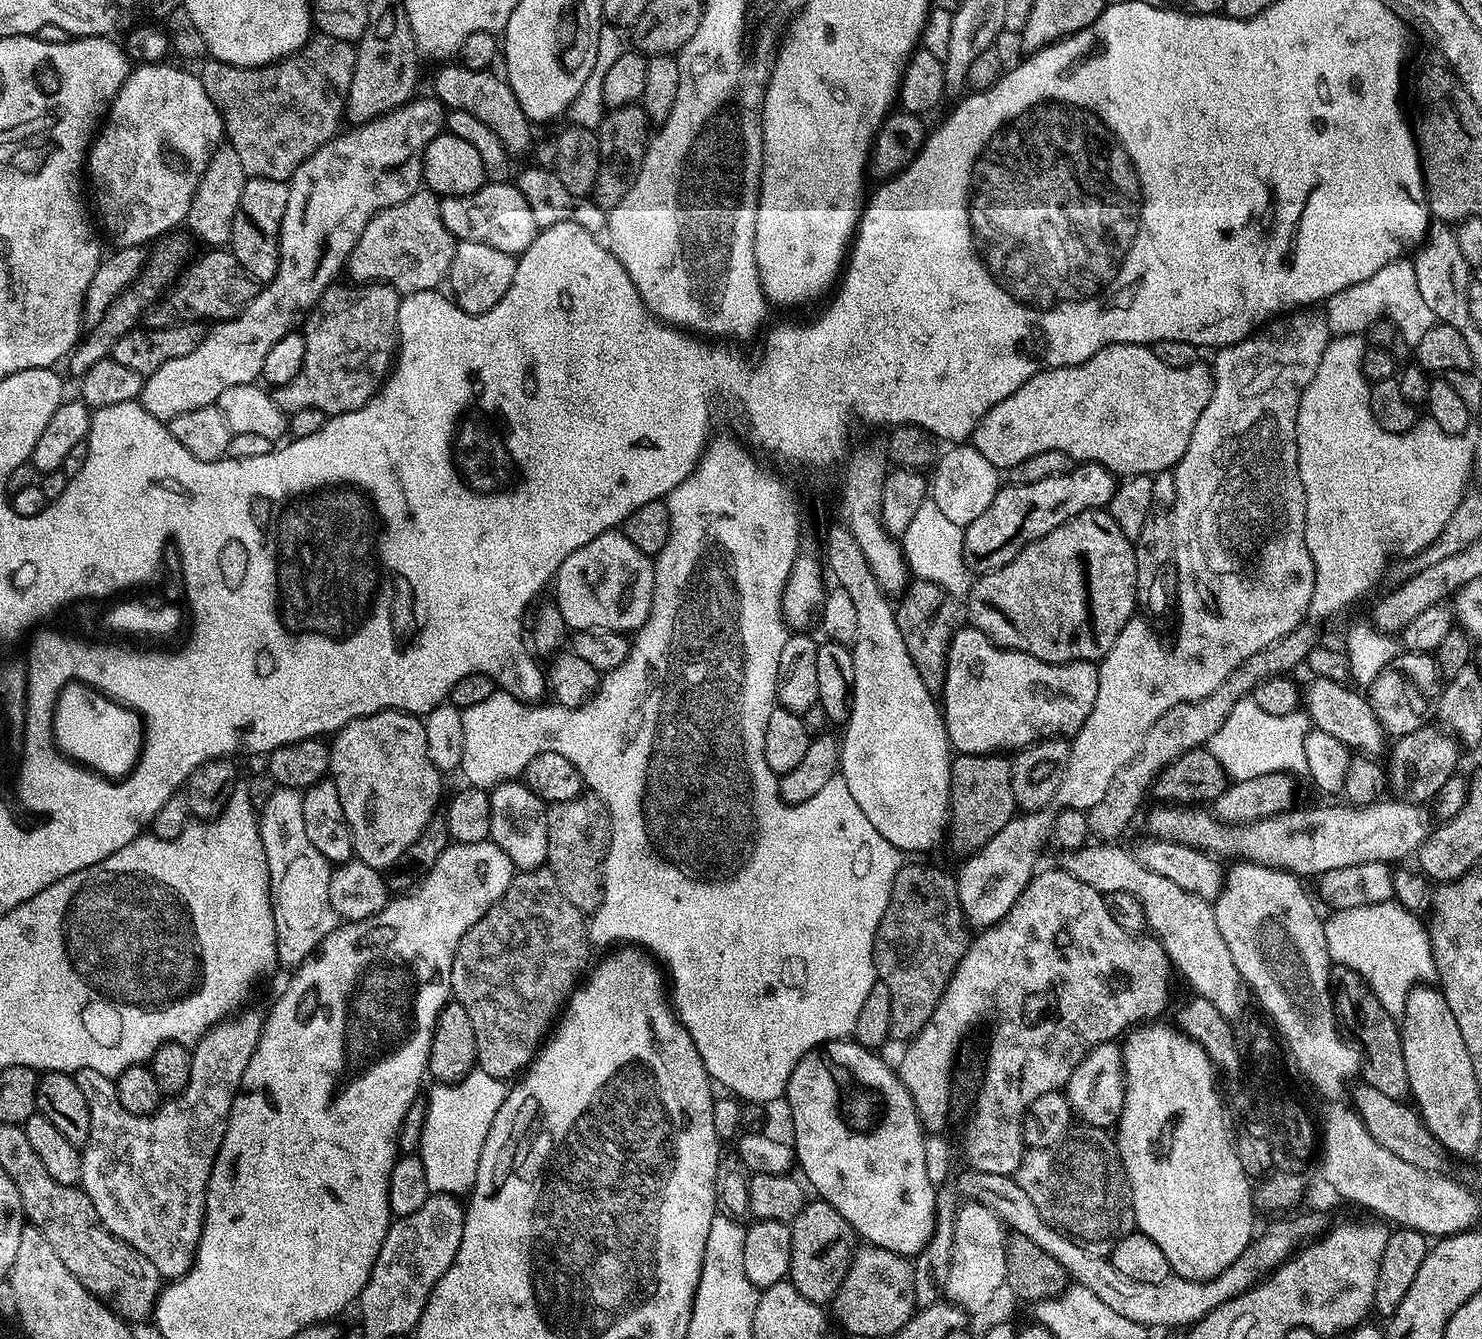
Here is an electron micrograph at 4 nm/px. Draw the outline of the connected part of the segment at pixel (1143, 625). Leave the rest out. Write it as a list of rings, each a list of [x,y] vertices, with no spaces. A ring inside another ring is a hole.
[[[1300,310],[1295,314],[1284,314],[1279,318],[1269,320],[1267,324],[1253,332],[1251,336],[1247,336],[1242,342],[1231,344],[1229,348],[1219,349],[1215,353],[1216,364],[1211,365],[1214,381],[1212,397],[1206,406],[1206,410],[1202,410],[1202,418],[1198,418],[1198,426],[1194,426],[1194,434],[1190,438],[1190,446],[1186,446],[1186,454],[1182,454],[1179,464],[1174,469],[1176,478],[1174,499],[1176,505],[1170,517],[1173,532],[1171,532],[1171,535],[1174,537],[1176,547],[1181,553],[1200,551],[1194,553],[1193,556],[1186,557],[1185,560],[1183,557],[1182,560],[1183,567],[1185,564],[1186,567],[1192,568],[1193,573],[1181,571],[1178,576],[1178,600],[1179,603],[1180,600],[1184,603],[1180,608],[1180,644],[1174,645],[1168,652],[1167,646],[1160,644],[1159,638],[1148,629],[1147,622],[1149,623],[1149,621],[1147,619],[1144,619],[1144,621],[1133,618],[1126,622],[1126,626],[1122,626],[1114,646],[1104,655],[1103,660],[1099,661],[1098,696],[1094,698],[1092,713],[1088,715],[1079,732],[1071,737],[1068,761],[1064,767],[1064,773],[1060,779],[1054,801],[1055,807],[1058,806],[1057,809],[1072,809],[1087,813],[1089,808],[1093,808],[1102,800],[1106,790],[1110,788],[1110,782],[1114,778],[1114,774],[1118,770],[1122,770],[1122,766],[1126,766],[1131,762],[1134,754],[1138,754],[1141,740],[1150,730],[1150,726],[1154,726],[1154,722],[1158,722],[1158,718],[1162,718],[1162,714],[1166,714],[1171,708],[1179,704],[1193,704],[1210,694],[1214,694],[1214,690],[1218,690],[1218,686],[1222,686],[1222,682],[1226,682],[1226,678],[1230,678],[1230,674],[1242,662],[1246,662],[1246,658],[1262,651],[1266,646],[1282,639],[1286,634],[1290,634],[1295,628],[1299,628],[1305,623],[1308,603],[1314,594],[1314,574],[1316,571],[1304,537],[1306,498],[1304,497],[1304,483],[1300,477],[1300,467],[1298,466],[1296,419],[1298,418],[1300,399],[1304,393],[1304,387],[1314,378],[1314,374],[1322,362],[1322,354],[1326,354],[1329,339],[1330,329],[1327,319],[1321,313],[1319,316],[1316,310]],[[1195,580],[1208,591],[1208,596],[1212,599],[1212,612],[1220,619],[1220,636],[1200,636],[1199,630],[1196,629],[1196,608],[1194,605],[1188,604],[1192,600],[1192,595],[1196,592]]]

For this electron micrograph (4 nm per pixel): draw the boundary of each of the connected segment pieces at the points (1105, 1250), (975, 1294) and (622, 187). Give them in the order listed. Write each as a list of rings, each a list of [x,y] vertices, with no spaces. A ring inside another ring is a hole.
[[[1103,1128],[1083,1129],[1084,1136],[1069,1138],[1055,1148],[1028,1148],[1024,1153],[1014,1179],[1022,1190],[1034,1202],[1034,1210],[1042,1214],[1042,1218],[1054,1230],[1068,1236],[1076,1244],[1088,1248],[1090,1254],[1107,1257],[1112,1247],[1126,1234],[1137,1231],[1136,1215],[1132,1205],[1132,1187],[1128,1175],[1124,1172],[1124,1163],[1116,1141]]]
[[[975,1202],[961,1203],[954,1222],[954,1246],[950,1278],[946,1278],[944,1296],[965,1313],[977,1314],[989,1305],[990,1298],[1006,1278],[1006,1225],[989,1208]]]
[[[639,103],[611,109],[598,129],[600,137],[600,169],[591,195],[596,196],[604,210],[611,210],[626,198],[642,170],[644,153],[650,143],[650,121]]]

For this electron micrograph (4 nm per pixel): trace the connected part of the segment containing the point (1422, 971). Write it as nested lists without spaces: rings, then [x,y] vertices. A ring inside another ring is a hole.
[[[1395,899],[1374,906],[1354,906],[1354,910],[1332,912],[1324,920],[1328,959],[1359,974],[1382,1002],[1382,1010],[1403,1017],[1406,998],[1413,988],[1437,979],[1436,963],[1429,933],[1417,917]]]

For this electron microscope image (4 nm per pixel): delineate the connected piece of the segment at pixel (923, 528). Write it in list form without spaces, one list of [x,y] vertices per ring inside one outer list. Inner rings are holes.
[[[925,498],[918,506],[914,518],[910,518],[910,524],[906,526],[902,537],[902,547],[908,571],[915,579],[934,582],[953,598],[967,597],[974,576],[964,561],[964,530],[950,522],[950,518],[944,517],[942,510],[938,510],[930,498]]]

